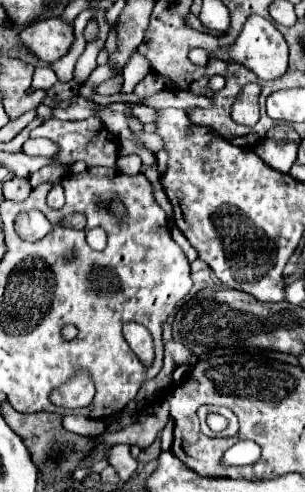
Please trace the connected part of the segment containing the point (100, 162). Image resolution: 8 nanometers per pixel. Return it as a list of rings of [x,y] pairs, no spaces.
[[[87,118],[81,122],[61,122],[61,120],[47,120],[41,126],[33,128],[29,132],[31,138],[49,138],[53,142],[59,144],[59,154],[55,156],[55,160],[59,164],[73,164],[77,160],[87,162],[89,168],[93,166],[107,166],[107,168],[115,168],[117,162],[117,138],[103,126],[103,122],[99,118]]]

